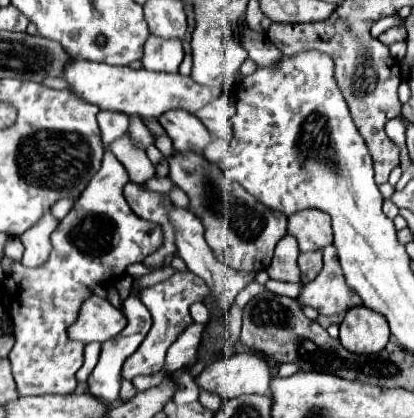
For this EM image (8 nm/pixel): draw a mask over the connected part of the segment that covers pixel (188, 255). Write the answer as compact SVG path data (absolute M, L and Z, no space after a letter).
M174 206L172 212L170 212L170 218L172 218L172 224L176 228L178 254L186 262L188 270L194 272L196 276L200 276L208 284L210 298L214 298L212 306L208 306L208 310L210 310L210 322L208 324L212 324L216 318L224 316L234 306L234 300L236 300L238 292L244 290L250 282L254 282L256 274L254 272L236 272L236 270L228 268L228 264L220 264L220 260L216 260L216 256L212 256L212 250L208 248L208 244L204 240L204 226L202 226L202 222L196 216L192 216L192 212Z

